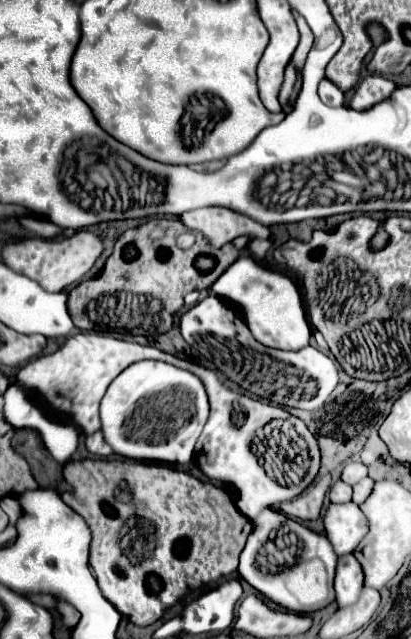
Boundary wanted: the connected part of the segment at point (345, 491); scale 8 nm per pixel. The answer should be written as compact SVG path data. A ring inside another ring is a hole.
M336 481L330 489L330 501L332 503L348 503L350 499L352 499L352 487L342 481Z

